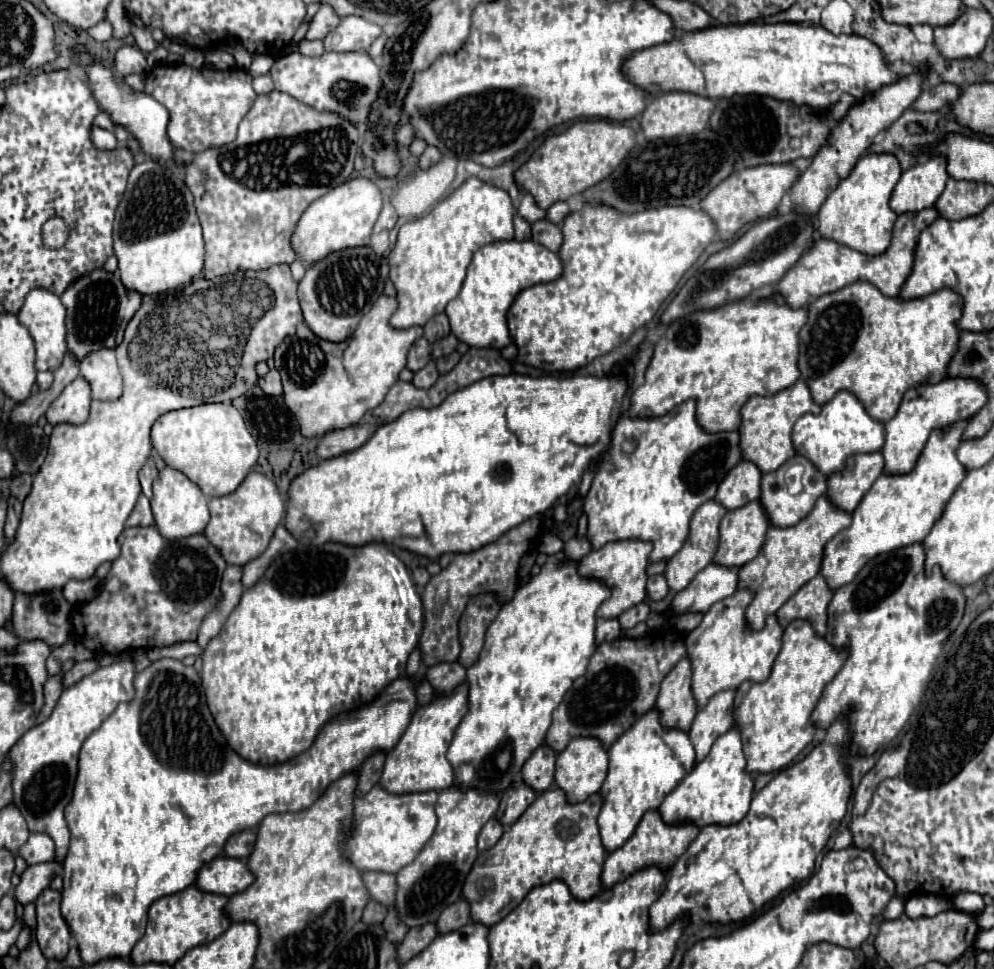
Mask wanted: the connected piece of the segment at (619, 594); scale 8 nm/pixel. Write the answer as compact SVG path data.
M618 540L590 552L580 560L578 568L584 576L598 576L598 580L606 580L606 584L610 584L612 590L610 600L602 602L602 606L598 608L598 616L618 618L626 608L632 608L634 604L640 604L646 598L646 580L648 580L646 566L648 566L650 552L652 552L652 542Z

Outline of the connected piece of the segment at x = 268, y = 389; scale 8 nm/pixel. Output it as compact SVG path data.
M270 370L264 378L260 378L260 388L270 396L282 396L282 380L276 370Z

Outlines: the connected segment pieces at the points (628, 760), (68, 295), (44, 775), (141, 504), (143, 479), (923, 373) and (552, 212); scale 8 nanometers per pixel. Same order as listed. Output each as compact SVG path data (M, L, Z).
M652 708L610 746L608 758L608 776L600 788L606 804L598 816L598 826L602 832L602 844L606 844L606 850L612 852L632 836L644 812L656 810L666 794L694 768L696 750L688 738L688 732L662 726L660 712Z
M96 268L86 276L78 278L70 288L62 294L62 304L68 310L66 328L68 328L68 352L74 352L78 360L82 356L98 350L98 348L116 348L118 346L118 330L130 322L136 310L142 304L142 294L136 290L128 290L118 274L110 274L104 268Z
M132 660L112 662L100 666L90 676L62 692L54 712L40 726L30 728L18 744L10 750L14 760L14 800L12 804L20 808L26 816L28 828L32 832L46 832L56 842L56 860L62 862L68 850L70 830L64 818L64 808L72 800L72 790L78 774L78 754L84 740L100 728L100 724L116 710L120 702L134 700L134 676L136 664Z
M142 494L132 510L132 514L126 520L126 528L136 528L136 526L152 526L154 524L154 514L150 510L148 498Z
M150 456L150 460L144 464L144 468L140 470L140 484L142 484L142 492L150 498L152 496L152 482L158 478L158 468L154 466L154 458Z
M854 282L808 304L810 316L800 332L800 376L806 380L814 400L820 406L832 400L836 392L848 390L862 400L870 416L874 416L878 422L888 422L898 412L902 396L908 388L918 384L934 384L946 378L946 368L954 352L958 352L958 340L962 332L958 328L958 320L962 310L962 296L950 288L942 288L924 298L902 300L884 296L870 282Z
M556 202L556 204L552 204L550 208L548 208L548 220L550 222L554 222L554 224L562 224L564 222L564 218L570 214L570 206L566 204L566 202Z

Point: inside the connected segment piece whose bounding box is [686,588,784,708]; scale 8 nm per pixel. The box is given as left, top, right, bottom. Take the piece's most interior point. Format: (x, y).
(726, 651)

